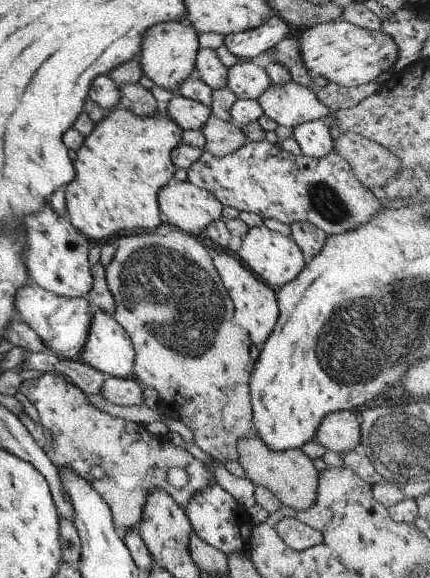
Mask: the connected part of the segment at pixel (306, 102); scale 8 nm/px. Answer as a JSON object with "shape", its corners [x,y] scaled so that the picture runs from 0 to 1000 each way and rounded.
{"shape":[[[672,138],[660,145],[626,145],[595,171],[609,196],[642,216],[686,221],[688,216],[756,206],[765,190],[723,156]]]}

